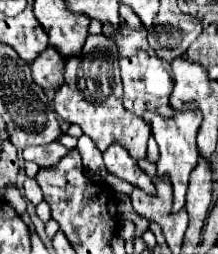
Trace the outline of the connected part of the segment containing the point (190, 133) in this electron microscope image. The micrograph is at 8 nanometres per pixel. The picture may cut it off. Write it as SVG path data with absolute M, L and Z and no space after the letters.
M175 111L173 119L163 119L157 113L145 113L143 119L149 123L151 133L159 145L161 157L157 163L157 175L169 177L169 183L173 187L173 209L171 211L181 211L185 205L185 193L187 193L187 183L189 183L189 173L193 171L195 163L199 163L199 151L197 151L197 141L195 135L201 125L201 115L199 111Z

